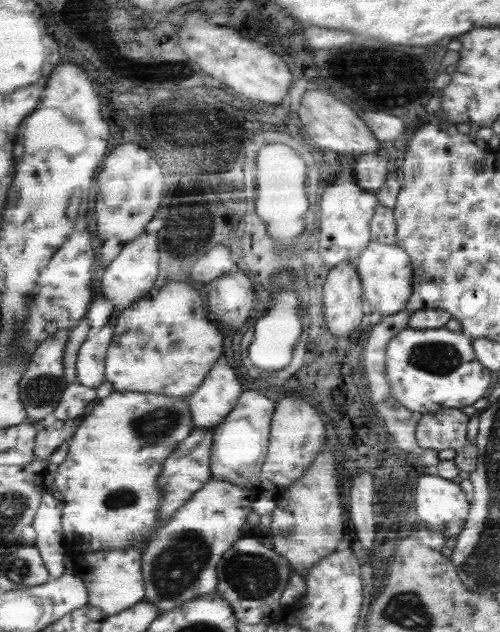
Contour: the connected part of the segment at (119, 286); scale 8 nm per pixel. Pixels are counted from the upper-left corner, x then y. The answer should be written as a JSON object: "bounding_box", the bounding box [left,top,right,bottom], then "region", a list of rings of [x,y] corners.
{"bounding_box":[101,233,159,319],"region":[[[143,233],[137,241],[127,243],[121,253],[105,268],[101,281],[103,296],[112,301],[113,311],[111,315],[117,319],[123,310],[131,304],[147,295],[157,279],[157,267],[159,267],[159,243],[157,233]]]}

